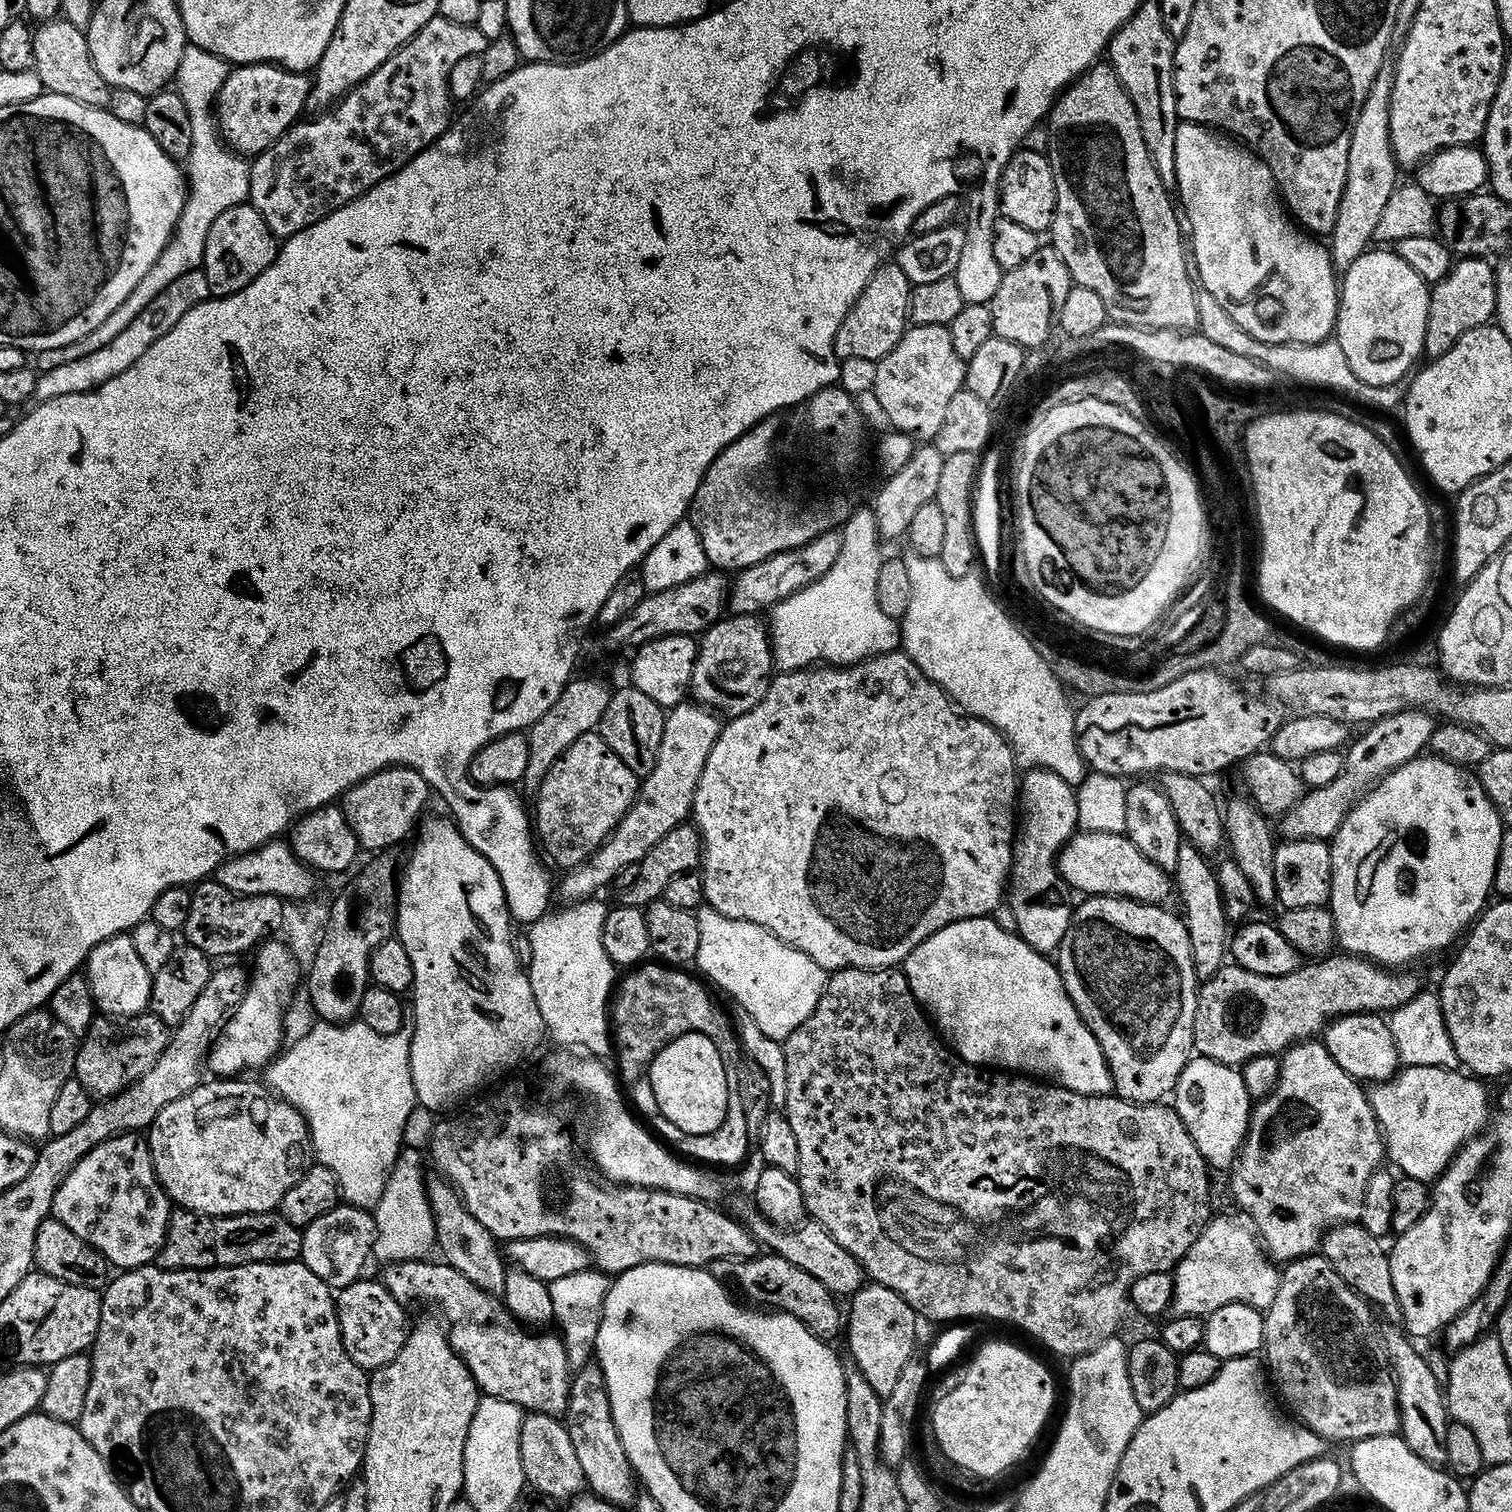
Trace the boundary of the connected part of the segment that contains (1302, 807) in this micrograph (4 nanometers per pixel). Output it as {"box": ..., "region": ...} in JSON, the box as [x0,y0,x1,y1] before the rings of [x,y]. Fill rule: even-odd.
{"box":[1282,709,1438,842],"region":[[[1419,709],[1407,710],[1404,713],[1386,717],[1379,722],[1369,725],[1365,732],[1356,742],[1355,740],[1349,745],[1349,752],[1345,753],[1341,761],[1341,767],[1338,778],[1332,781],[1330,785],[1309,791],[1301,796],[1300,800],[1293,808],[1291,808],[1285,816],[1282,817],[1284,824],[1285,837],[1288,840],[1322,840],[1332,842],[1332,839],[1340,832],[1340,827],[1344,824],[1344,815],[1347,814],[1348,808],[1362,801],[1368,794],[1368,786],[1374,785],[1376,782],[1381,783],[1386,775],[1395,771],[1399,771],[1405,764],[1412,763],[1417,759],[1418,754],[1428,744],[1429,746],[1435,739],[1438,730],[1437,723],[1432,720],[1428,724],[1428,732],[1419,732],[1418,728],[1424,728],[1424,724],[1418,724],[1418,717],[1421,716]]]}

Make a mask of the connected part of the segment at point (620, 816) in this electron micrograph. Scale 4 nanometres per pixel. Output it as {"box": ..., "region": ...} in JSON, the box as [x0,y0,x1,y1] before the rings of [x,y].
{"box":[534,732,641,870],"region":[[[591,732],[578,738],[578,742],[574,742],[574,746],[570,746],[570,750],[566,750],[566,754],[562,754],[559,762],[552,767],[535,797],[534,828],[546,856],[548,851],[547,859],[563,870],[575,870],[587,864],[593,854],[611,840],[617,826],[627,818],[640,795],[641,787],[641,777],[632,773],[630,766],[626,766],[626,762],[622,762],[622,758],[618,758],[610,746],[606,746],[599,734]]]}

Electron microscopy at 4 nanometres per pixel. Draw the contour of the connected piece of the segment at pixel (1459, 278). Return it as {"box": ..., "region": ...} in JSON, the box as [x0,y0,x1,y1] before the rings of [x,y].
{"box":[1428,258,1498,354],"region":[[[1464,258],[1453,267],[1448,279],[1441,280],[1432,292],[1432,309],[1428,315],[1429,353],[1443,354],[1466,332],[1474,332],[1493,323],[1498,306],[1497,265],[1488,258]]]}

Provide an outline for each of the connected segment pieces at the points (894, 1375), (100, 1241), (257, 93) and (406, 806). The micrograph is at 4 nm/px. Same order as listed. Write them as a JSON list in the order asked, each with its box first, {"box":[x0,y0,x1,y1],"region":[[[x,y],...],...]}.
[{"box":[846,1286,918,1398],"region":[[[879,1286],[861,1288],[855,1296],[851,1297],[850,1304],[852,1304],[852,1313],[849,1316],[847,1313],[846,1316],[848,1348],[852,1351],[849,1352],[850,1358],[858,1366],[858,1370],[862,1370],[866,1382],[870,1382],[870,1386],[874,1386],[874,1394],[878,1394],[881,1398],[890,1396],[894,1393],[894,1388],[898,1385],[906,1364],[914,1360],[912,1351],[916,1348],[916,1323],[918,1323],[916,1311],[897,1292]]]},{"box":[52,1132,173,1270],"region":[[[126,1132],[86,1154],[62,1182],[52,1203],[54,1219],[62,1222],[62,1226],[74,1230],[74,1234],[78,1234],[82,1242],[97,1248],[116,1270],[146,1267],[159,1257],[168,1236],[168,1221],[173,1211],[167,1192],[156,1179],[156,1167],[152,1164],[147,1135],[139,1132]]]},{"box":[218,64,312,158],"region":[[[271,64],[240,66],[229,75],[218,101],[220,135],[229,149],[255,158],[296,127],[305,115],[312,89],[307,75],[289,72]]]},{"box":[342,768,430,854],"region":[[[385,768],[345,792],[342,807],[346,822],[350,830],[354,830],[361,849],[368,854],[384,854],[387,848],[402,843],[411,834],[412,827],[414,832],[418,821],[425,815],[423,812],[428,804],[428,796],[430,789],[422,774],[412,768]]]}]

